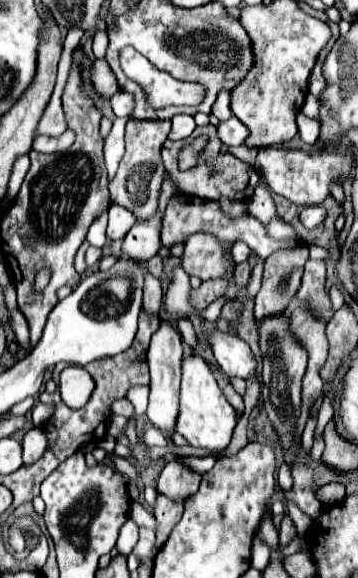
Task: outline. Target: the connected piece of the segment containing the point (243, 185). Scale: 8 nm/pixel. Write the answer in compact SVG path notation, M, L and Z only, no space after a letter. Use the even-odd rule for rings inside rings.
M211 123L205 126L197 126L194 129L194 133L188 137L188 139L182 139L182 141L166 141L164 147L162 147L162 159L164 159L164 167L166 171L170 173L170 177L174 179L176 187L182 189L184 193L188 195L196 195L196 197L252 197L254 193L254 183L258 179L256 171L246 165L244 161L236 159L234 155L230 153L220 153L220 148L222 147L222 142L217 137L216 127ZM205 135L208 137L208 143L206 149L201 151L198 155L197 164L194 169L188 169L188 171L180 171L178 169L178 153L180 149L194 141L196 137ZM254 177L254 179L252 179Z

